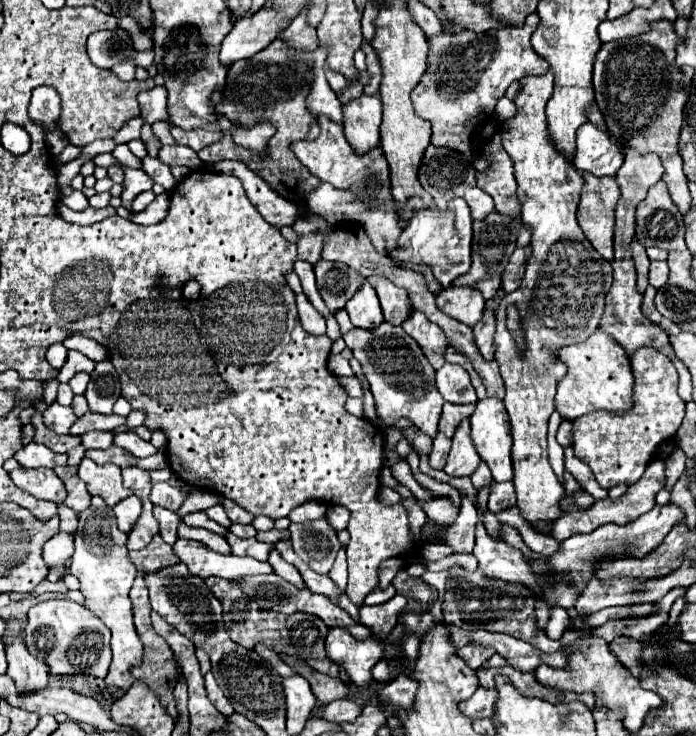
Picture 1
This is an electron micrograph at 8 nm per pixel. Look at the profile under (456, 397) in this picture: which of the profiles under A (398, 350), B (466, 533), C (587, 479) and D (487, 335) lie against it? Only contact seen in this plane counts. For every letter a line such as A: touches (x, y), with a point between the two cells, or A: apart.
A: touches (437, 388)
B: apart
C: apart
D: apart

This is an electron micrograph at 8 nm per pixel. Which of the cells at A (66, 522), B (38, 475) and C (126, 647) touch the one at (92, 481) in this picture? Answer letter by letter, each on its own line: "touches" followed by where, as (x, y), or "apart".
A: apart
B: apart
C: touches (103, 500)

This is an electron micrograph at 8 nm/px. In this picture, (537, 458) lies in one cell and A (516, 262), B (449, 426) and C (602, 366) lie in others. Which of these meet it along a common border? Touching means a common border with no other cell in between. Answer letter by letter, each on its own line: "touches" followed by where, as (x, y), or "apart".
A: touches (524, 271)
B: apart
C: touches (564, 363)

